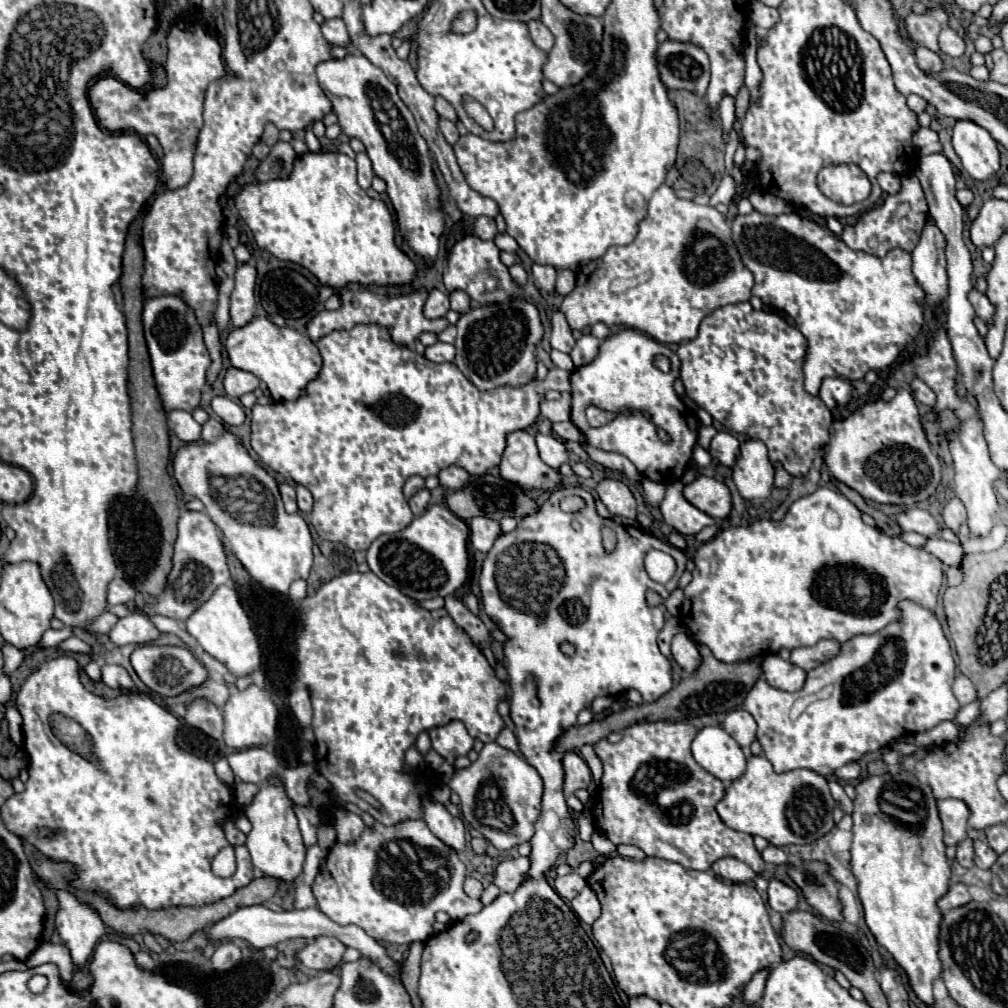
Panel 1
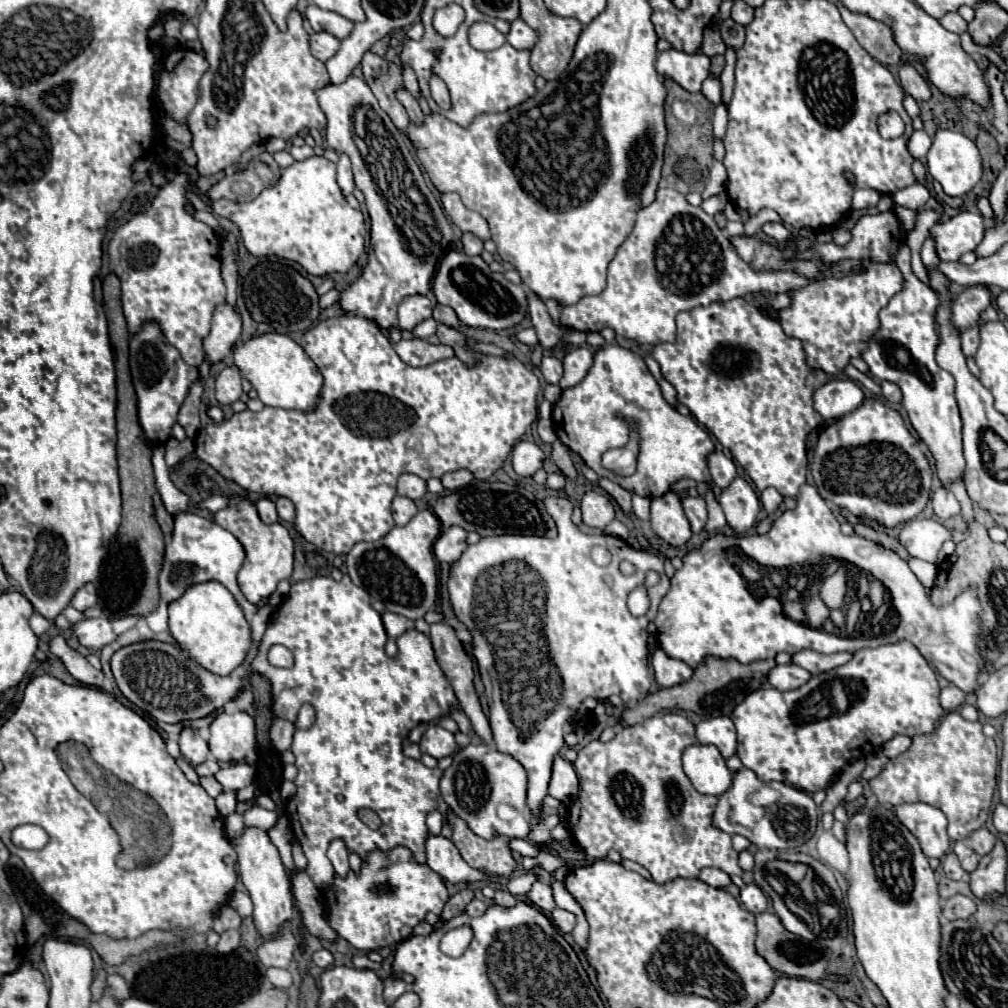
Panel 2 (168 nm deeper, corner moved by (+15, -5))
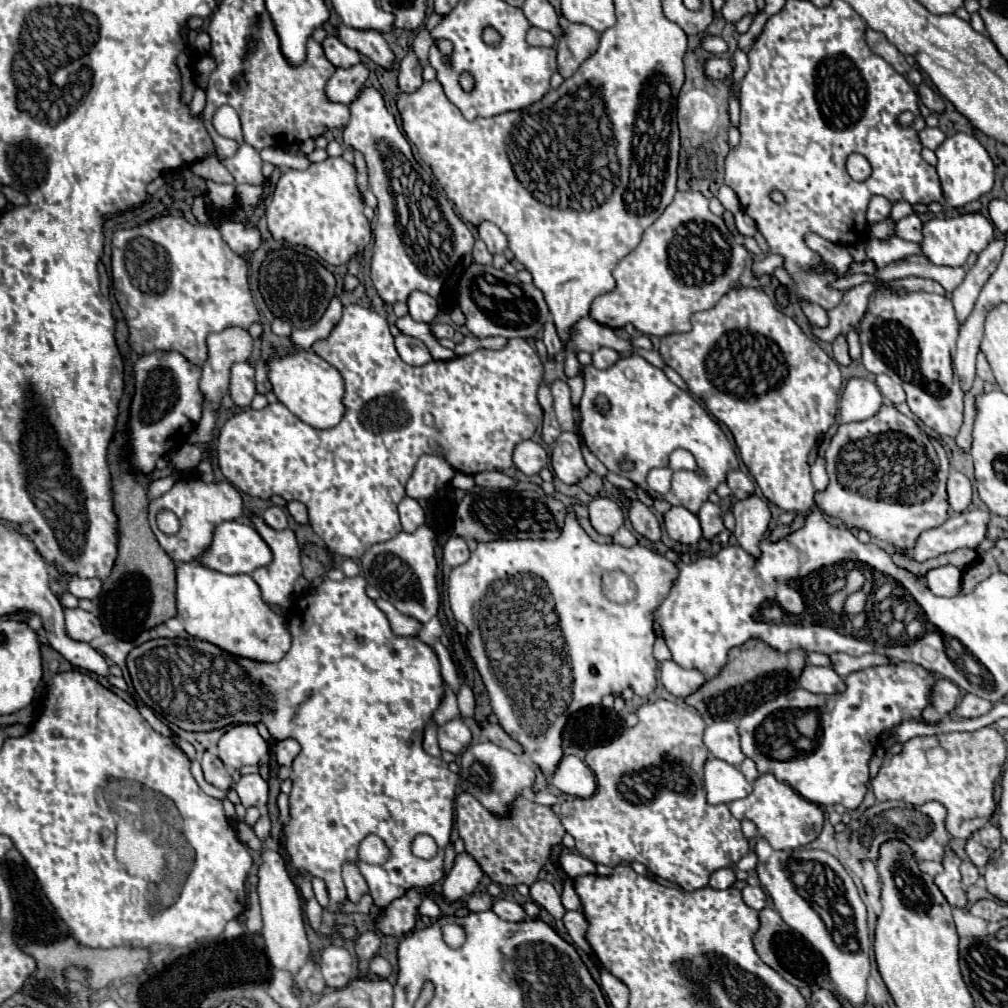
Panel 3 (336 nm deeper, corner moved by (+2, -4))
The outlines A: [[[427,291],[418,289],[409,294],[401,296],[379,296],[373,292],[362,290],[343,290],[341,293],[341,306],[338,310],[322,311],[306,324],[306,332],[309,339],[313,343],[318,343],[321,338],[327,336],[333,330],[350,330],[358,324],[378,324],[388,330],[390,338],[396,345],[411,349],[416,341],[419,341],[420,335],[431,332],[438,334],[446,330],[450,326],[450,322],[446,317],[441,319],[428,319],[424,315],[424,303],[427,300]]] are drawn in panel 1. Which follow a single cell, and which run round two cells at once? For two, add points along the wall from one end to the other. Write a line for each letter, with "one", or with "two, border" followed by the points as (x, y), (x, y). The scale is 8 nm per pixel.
A: one

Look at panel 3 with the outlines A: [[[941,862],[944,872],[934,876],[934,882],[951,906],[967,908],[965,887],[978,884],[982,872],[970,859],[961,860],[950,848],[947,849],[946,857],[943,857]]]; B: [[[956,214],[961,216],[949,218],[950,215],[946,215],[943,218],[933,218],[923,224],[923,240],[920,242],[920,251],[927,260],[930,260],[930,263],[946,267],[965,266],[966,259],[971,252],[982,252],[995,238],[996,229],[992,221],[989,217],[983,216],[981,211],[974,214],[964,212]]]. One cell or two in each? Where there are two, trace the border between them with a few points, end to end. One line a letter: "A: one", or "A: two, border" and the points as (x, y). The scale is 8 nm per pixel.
A: two, border (961, 860), (958, 871), (961, 883), (965, 886)
B: one

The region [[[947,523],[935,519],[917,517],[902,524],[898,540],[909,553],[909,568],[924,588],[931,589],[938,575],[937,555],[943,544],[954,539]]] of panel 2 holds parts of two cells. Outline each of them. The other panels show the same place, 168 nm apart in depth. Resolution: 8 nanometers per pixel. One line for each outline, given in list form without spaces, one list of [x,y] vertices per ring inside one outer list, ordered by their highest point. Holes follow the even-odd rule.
[[[917,517],[902,524],[898,540],[910,557],[939,565],[939,550],[947,540],[954,539],[945,526],[948,526],[947,523],[940,520]]]
[[[913,557],[909,558],[908,564],[924,588],[931,589],[934,587],[938,575],[938,565],[933,565],[928,561],[917,560],[917,558]]]

